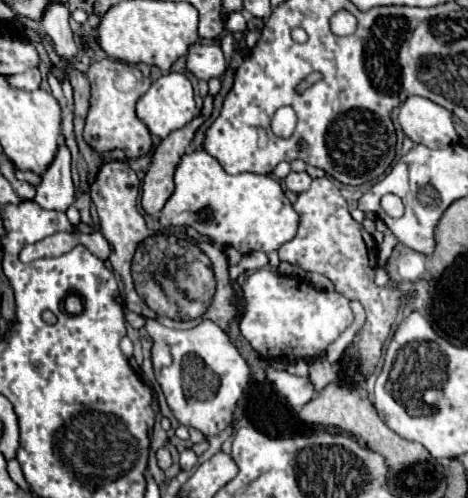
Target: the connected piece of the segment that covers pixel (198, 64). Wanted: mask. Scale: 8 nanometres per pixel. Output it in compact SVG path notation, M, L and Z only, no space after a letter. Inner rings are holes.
M192 43L186 53L186 69L196 79L222 77L226 73L226 61L220 45L214 43Z

